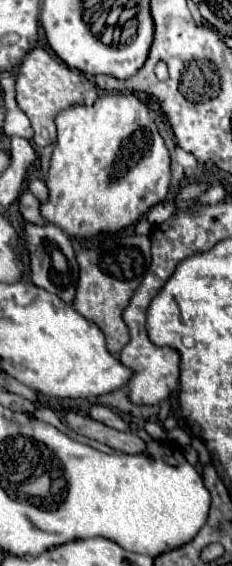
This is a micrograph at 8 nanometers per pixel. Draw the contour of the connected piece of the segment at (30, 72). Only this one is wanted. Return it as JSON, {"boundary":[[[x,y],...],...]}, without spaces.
{"boundary":[[[35,47],[19,65],[17,71],[17,105],[29,117],[35,133],[35,145],[45,147],[55,143],[55,117],[59,111],[73,103],[95,103],[97,89],[78,69],[70,68],[61,61],[55,61],[43,47]]]}

